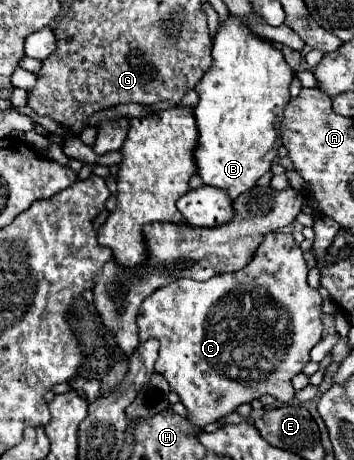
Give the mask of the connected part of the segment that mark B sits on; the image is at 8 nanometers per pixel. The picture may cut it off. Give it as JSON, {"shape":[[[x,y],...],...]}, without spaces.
{"shape":[[[229,16],[225,24],[219,26],[219,32],[213,40],[213,64],[207,74],[201,78],[195,88],[199,94],[199,102],[193,108],[197,122],[197,146],[193,152],[193,160],[197,166],[197,174],[201,176],[205,186],[221,188],[229,198],[237,198],[239,194],[251,190],[257,180],[271,170],[273,158],[277,156],[277,138],[279,138],[279,122],[283,108],[289,98],[289,84],[293,80],[293,70],[287,66],[283,54],[273,48],[269,42],[259,40],[247,24],[243,24],[237,16]]]}

